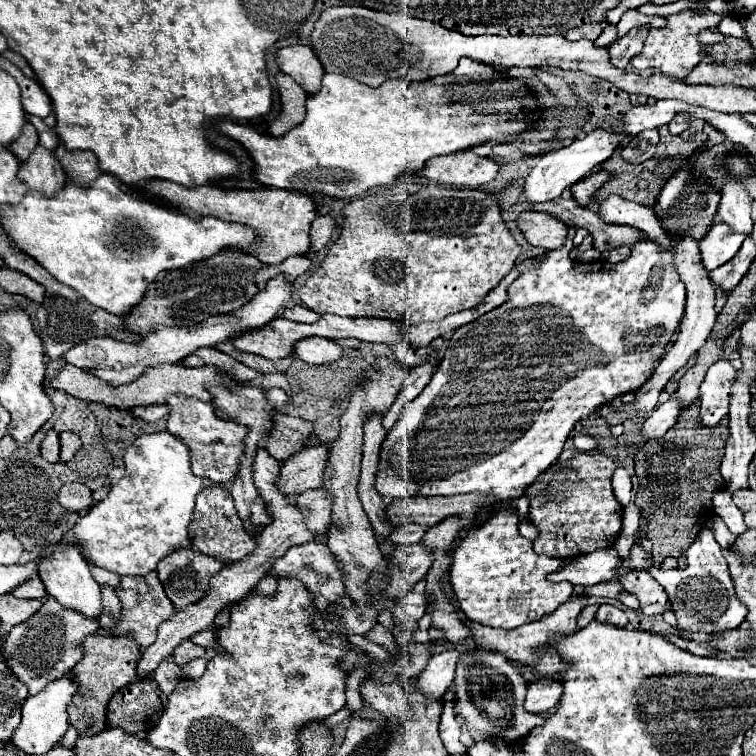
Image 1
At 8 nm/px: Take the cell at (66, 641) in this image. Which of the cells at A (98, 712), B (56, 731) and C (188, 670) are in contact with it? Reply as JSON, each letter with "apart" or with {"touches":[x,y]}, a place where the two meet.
{"A":{"touches":[83,648]},"B":{"touches":[49,682]},"C":"apart"}

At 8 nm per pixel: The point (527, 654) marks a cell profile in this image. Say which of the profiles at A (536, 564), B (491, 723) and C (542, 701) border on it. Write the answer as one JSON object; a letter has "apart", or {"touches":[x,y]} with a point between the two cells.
{"A":{"touches":[490,625]},"B":{"touches":[495,652]},"C":{"touches":[549,676]}}

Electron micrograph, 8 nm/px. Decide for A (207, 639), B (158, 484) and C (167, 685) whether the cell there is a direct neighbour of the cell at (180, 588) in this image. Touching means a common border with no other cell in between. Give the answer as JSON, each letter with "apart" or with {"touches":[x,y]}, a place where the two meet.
{"A":"apart","B":{"touches":[165,557]},"C":"apart"}

